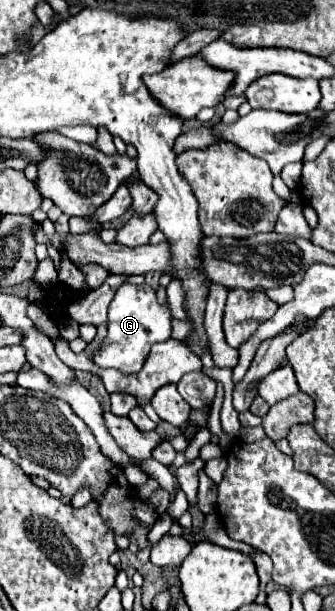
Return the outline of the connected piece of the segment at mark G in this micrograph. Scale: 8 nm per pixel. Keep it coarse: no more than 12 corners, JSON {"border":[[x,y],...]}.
{"border":[[119,286],[99,368],[137,374],[171,338],[169,302],[151,286]]}

